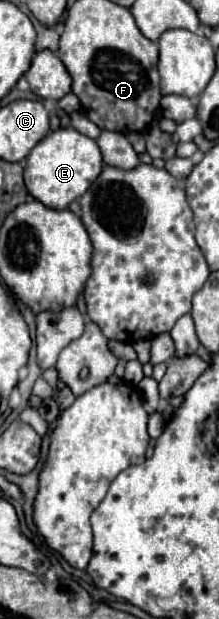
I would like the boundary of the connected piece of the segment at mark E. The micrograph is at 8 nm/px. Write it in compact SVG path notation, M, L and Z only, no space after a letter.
M73 126L59 128L55 132L49 132L27 156L25 166L25 186L29 194L51 208L67 208L75 198L83 196L85 190L95 182L103 168L101 150L97 142L81 132L77 132Z

